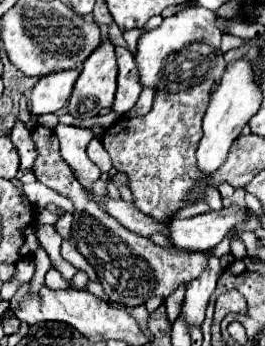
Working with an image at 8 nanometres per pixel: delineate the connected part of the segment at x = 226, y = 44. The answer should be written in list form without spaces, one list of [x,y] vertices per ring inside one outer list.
[[[224,33],[221,40],[221,52],[224,54],[231,49],[239,48],[243,43],[249,43],[247,40],[235,37],[229,33]]]

